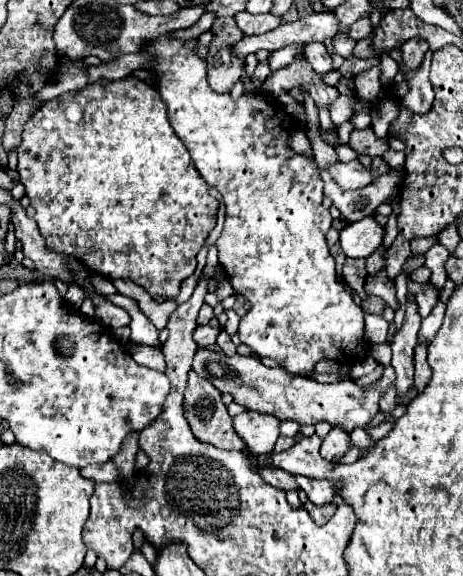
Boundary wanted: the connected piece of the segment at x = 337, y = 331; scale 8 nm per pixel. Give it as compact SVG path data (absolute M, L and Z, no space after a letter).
M158 36L156 40L148 40L140 52L148 52L156 58L144 66L144 70L154 72L152 82L168 108L168 120L188 146L200 176L222 194L226 220L216 240L218 260L234 292L242 294L252 304L250 312L240 320L240 340L258 356L276 360L292 374L314 370L316 362L322 358L340 364L362 360L368 352L364 342L364 310L336 278L334 258L326 246L326 232L332 226L332 216L322 206L324 182L314 162L306 154L298 154L290 148L294 118L276 108L278 102L274 98L260 92L254 96L242 94L238 100L232 100L230 92L214 92L206 80L206 60L190 50L184 40Z

